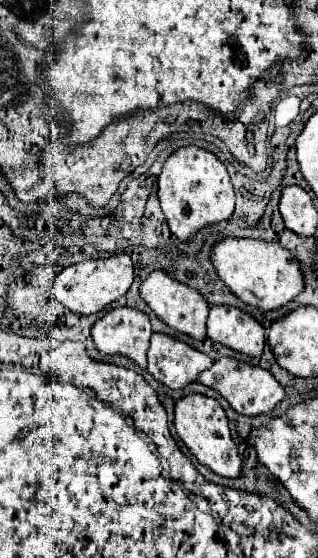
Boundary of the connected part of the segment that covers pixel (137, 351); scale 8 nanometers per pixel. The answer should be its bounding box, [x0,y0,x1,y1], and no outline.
[92,307,150,369]

